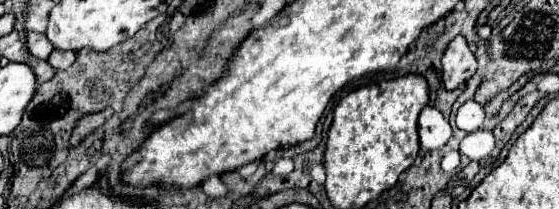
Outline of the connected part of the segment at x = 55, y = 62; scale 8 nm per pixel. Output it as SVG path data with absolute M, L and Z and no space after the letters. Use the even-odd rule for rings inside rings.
M53 50L51 56L49 56L49 64L51 64L55 70L69 68L73 62L75 62L75 52L59 52L59 50Z

